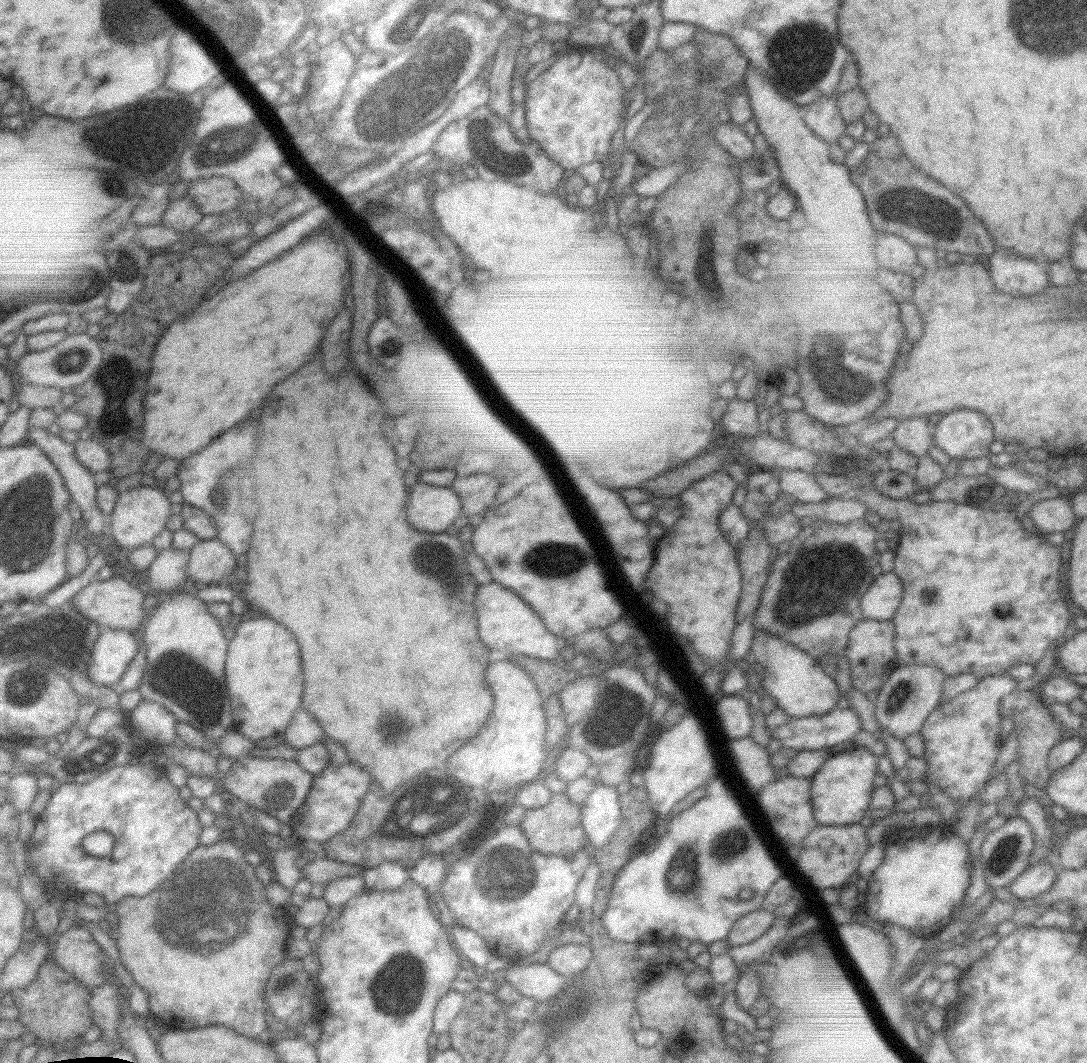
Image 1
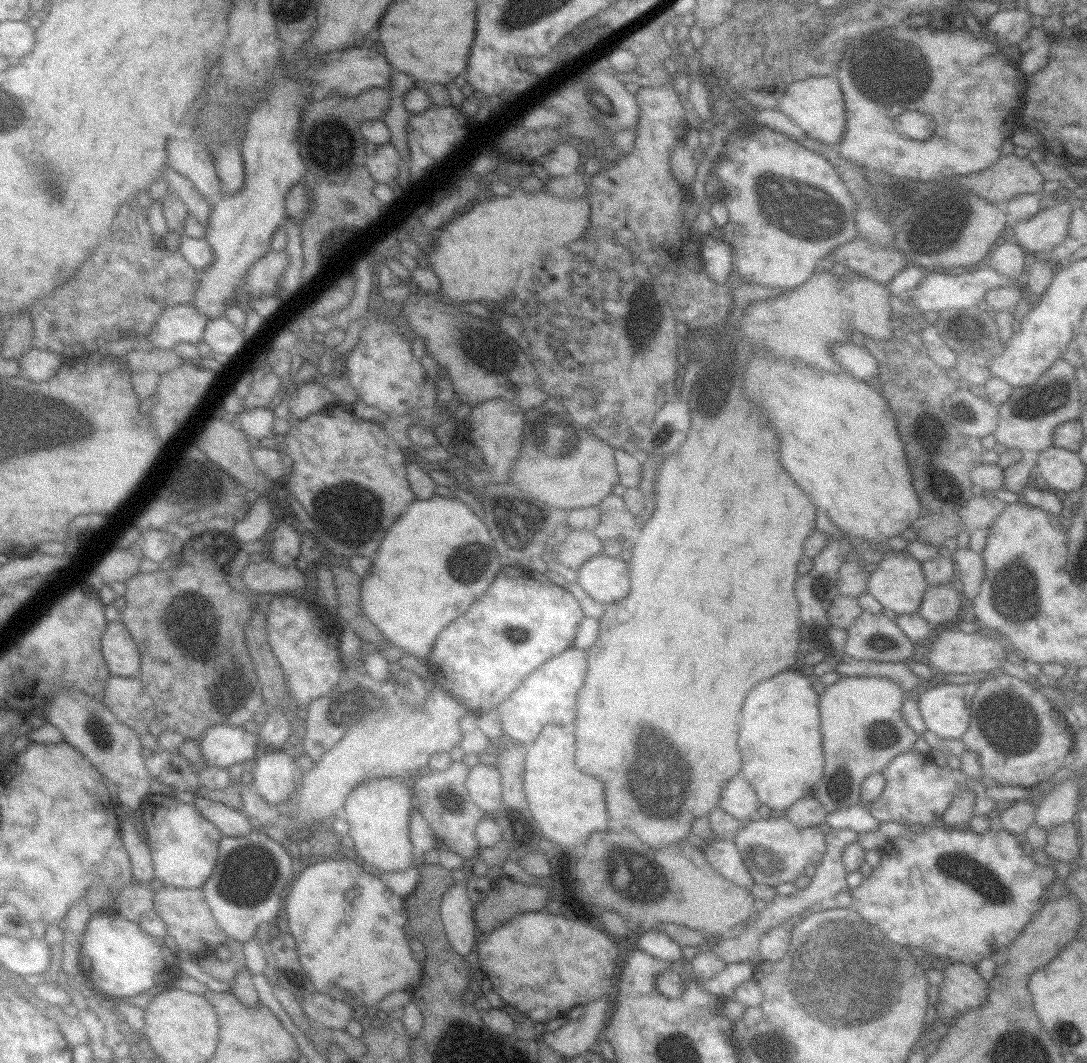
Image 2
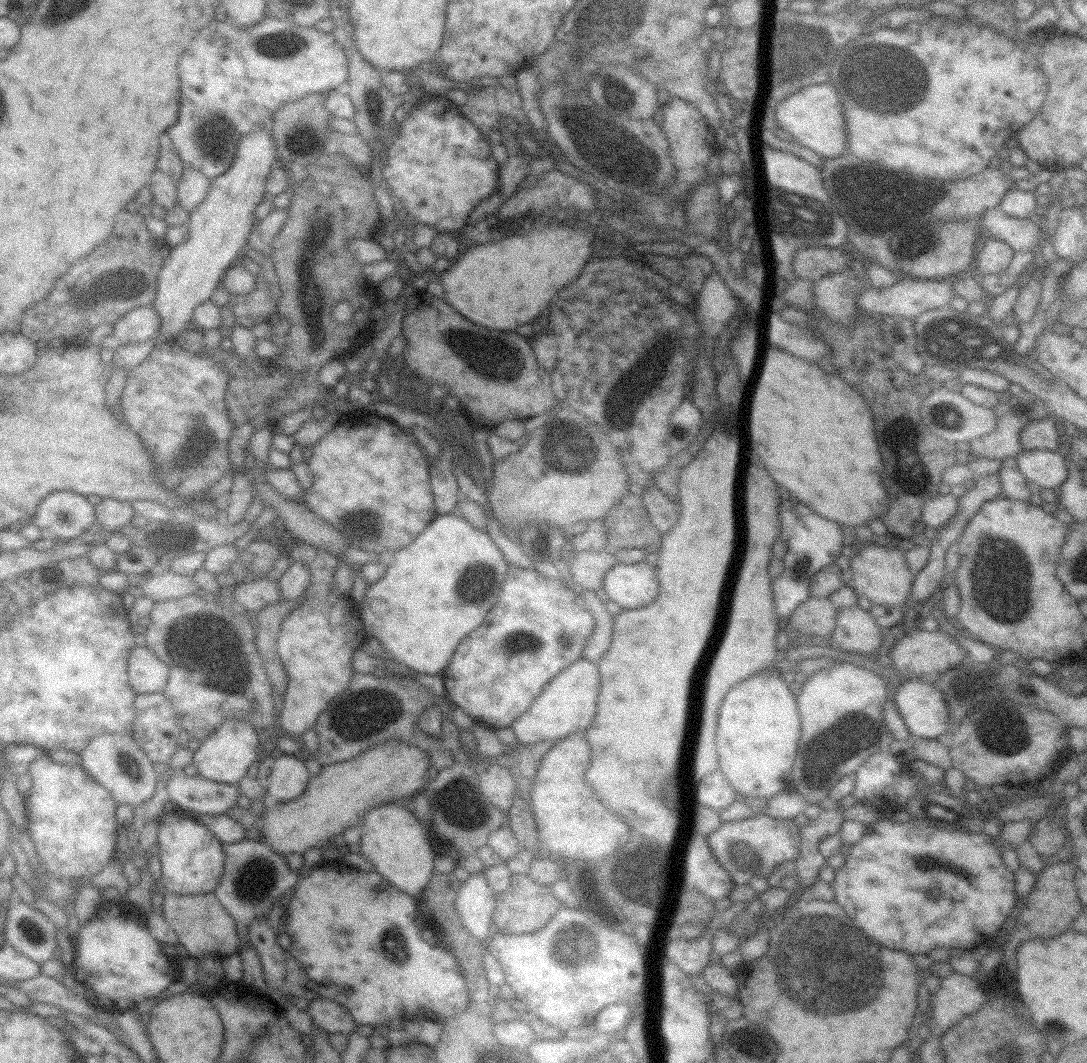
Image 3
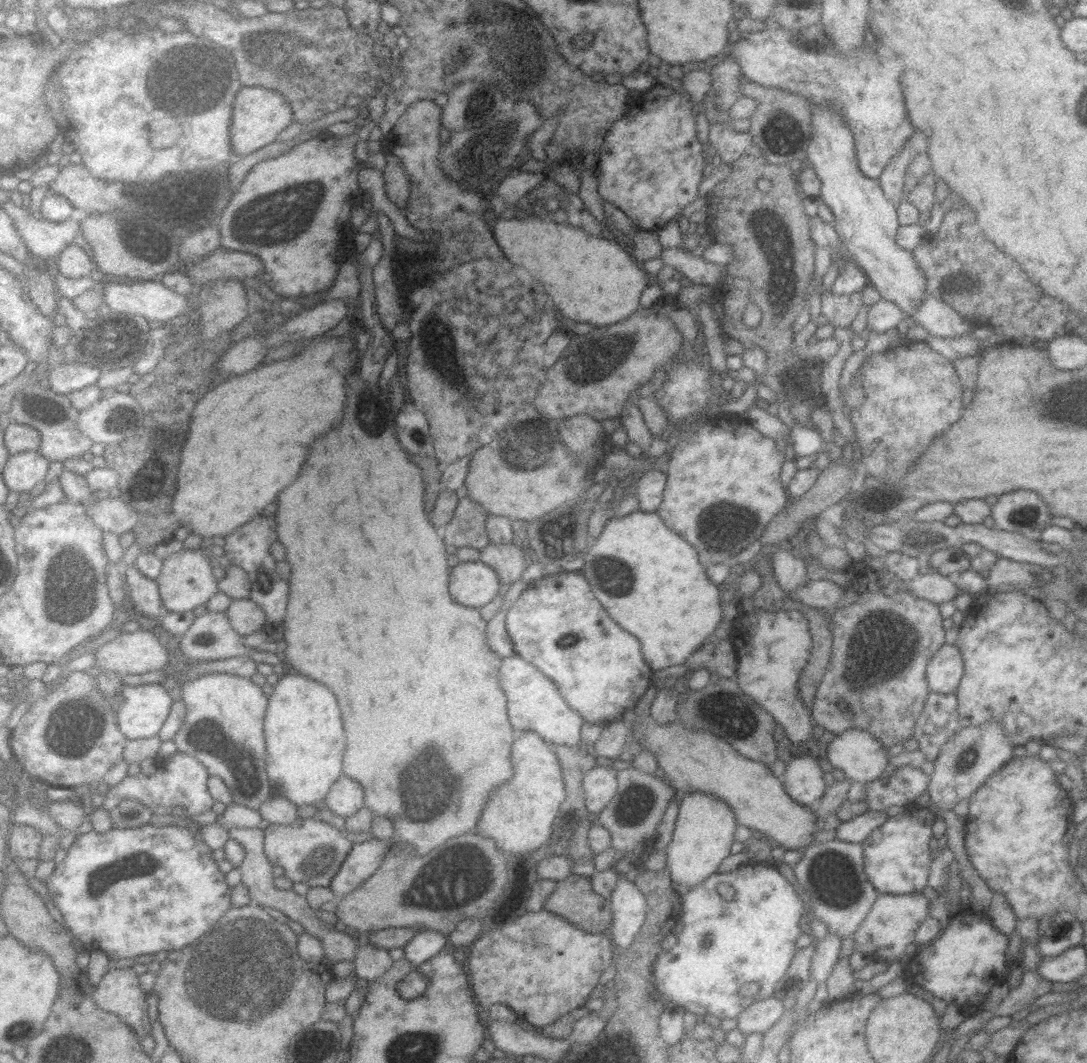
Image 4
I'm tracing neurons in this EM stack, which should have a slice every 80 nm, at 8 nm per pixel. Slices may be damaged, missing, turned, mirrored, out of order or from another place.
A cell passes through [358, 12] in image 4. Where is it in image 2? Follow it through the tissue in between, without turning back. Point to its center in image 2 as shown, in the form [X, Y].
[716, 0]

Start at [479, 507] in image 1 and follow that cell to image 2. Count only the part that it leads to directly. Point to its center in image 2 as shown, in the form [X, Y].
[582, 546]

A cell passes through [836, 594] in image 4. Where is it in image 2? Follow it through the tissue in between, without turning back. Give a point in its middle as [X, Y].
[266, 578]

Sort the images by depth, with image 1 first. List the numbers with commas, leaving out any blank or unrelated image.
1, 3, 4, 2

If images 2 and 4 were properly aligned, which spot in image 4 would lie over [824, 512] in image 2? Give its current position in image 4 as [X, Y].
[258, 516]

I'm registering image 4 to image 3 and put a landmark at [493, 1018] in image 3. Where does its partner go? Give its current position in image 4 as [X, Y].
[612, 1016]

